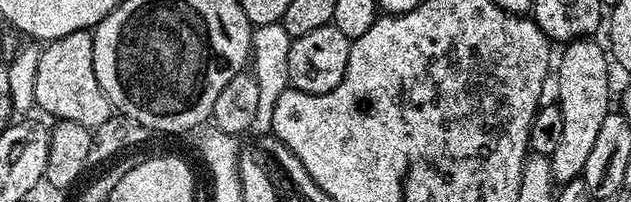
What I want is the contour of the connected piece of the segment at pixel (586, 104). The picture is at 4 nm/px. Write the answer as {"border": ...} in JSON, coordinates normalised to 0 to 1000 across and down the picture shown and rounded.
{"border":[[[927,188],[924,198],[902,198],[892,223],[894,262],[886,262],[884,312],[878,337],[878,416],[881,396],[881,475],[887,540],[891,545],[891,688],[873,772],[875,886],[883,916],[895,911],[905,891],[924,876],[929,782],[935,782],[935,738],[948,683],[948,644],[954,629],[954,584],[960,584],[967,550],[964,520],[964,317],[967,277],[959,223],[945,203],[945,188]]]}

